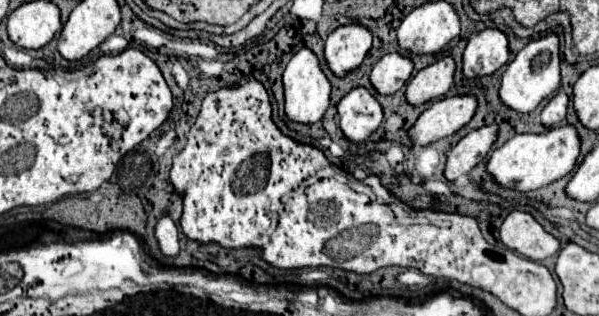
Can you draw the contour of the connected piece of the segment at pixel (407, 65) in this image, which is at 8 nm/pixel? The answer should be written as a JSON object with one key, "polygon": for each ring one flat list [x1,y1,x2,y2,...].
{"polygon":[[387,53,375,63,371,71,371,83,381,95,393,95,409,81,411,73,413,61,407,55]]}

